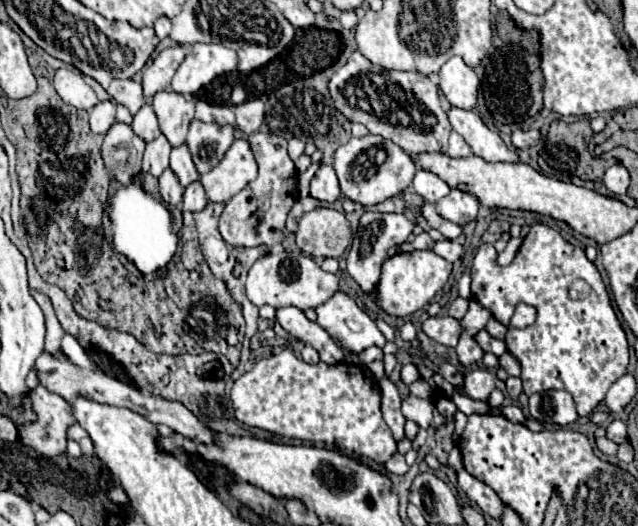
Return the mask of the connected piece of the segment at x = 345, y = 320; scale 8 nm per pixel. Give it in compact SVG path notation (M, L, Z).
M337 292L317 308L317 324L327 330L345 352L359 354L369 346L383 348L387 344L375 322L343 292Z

